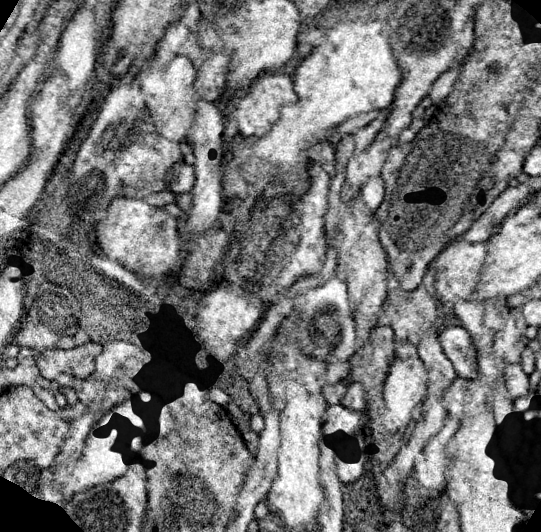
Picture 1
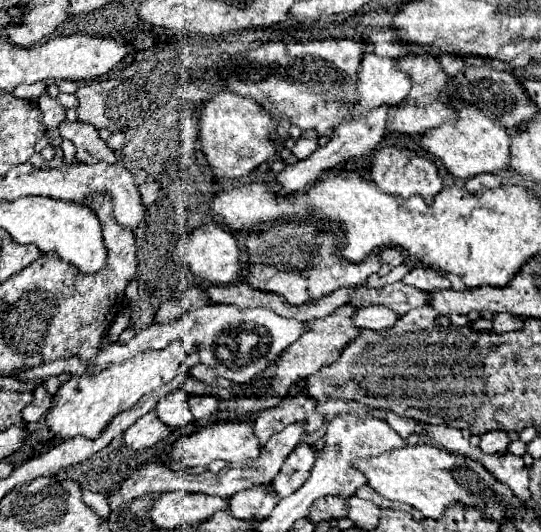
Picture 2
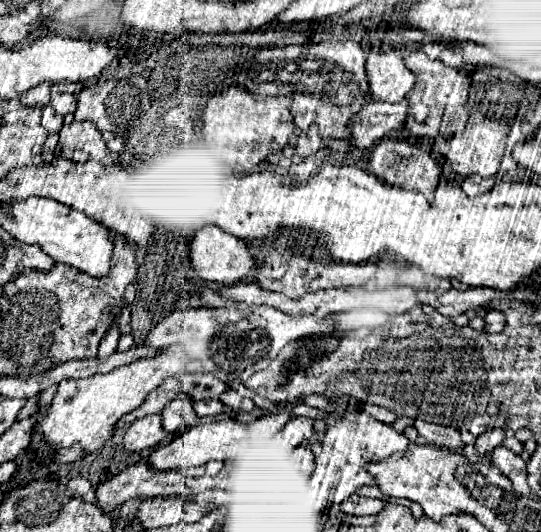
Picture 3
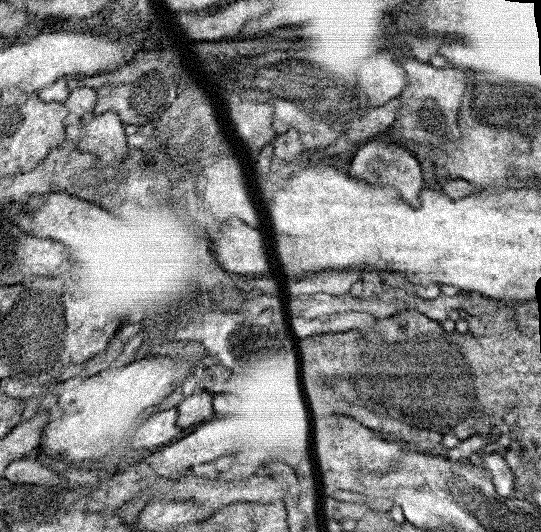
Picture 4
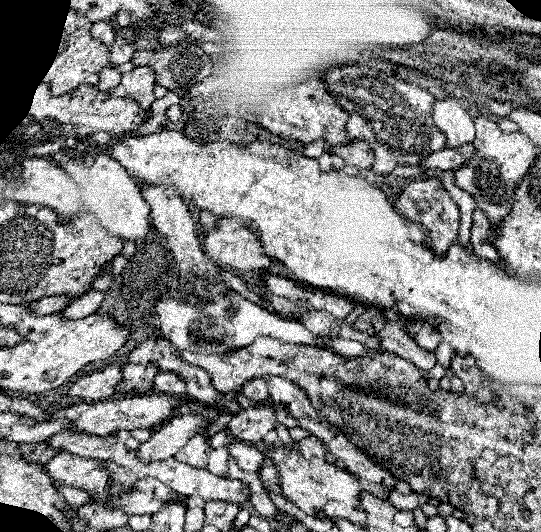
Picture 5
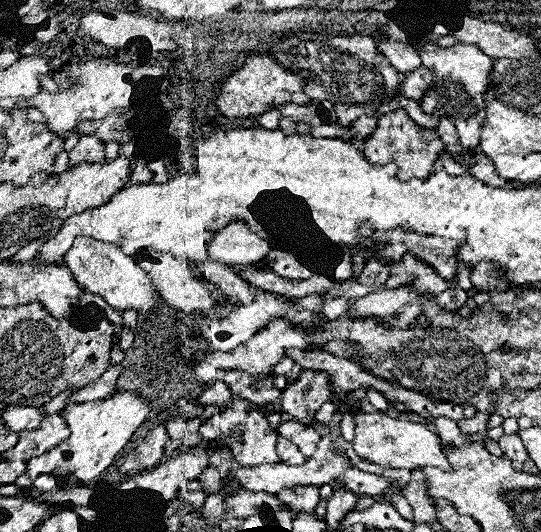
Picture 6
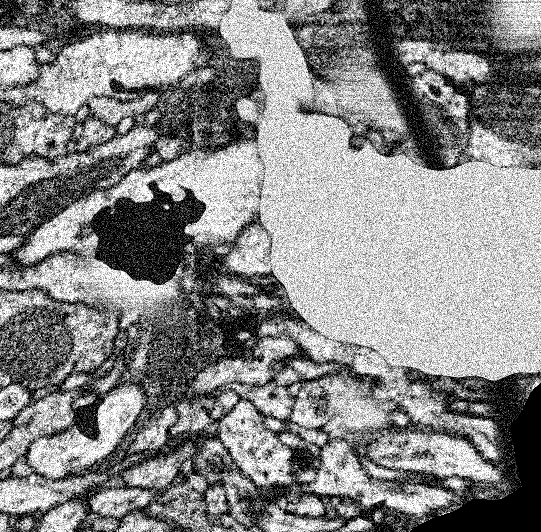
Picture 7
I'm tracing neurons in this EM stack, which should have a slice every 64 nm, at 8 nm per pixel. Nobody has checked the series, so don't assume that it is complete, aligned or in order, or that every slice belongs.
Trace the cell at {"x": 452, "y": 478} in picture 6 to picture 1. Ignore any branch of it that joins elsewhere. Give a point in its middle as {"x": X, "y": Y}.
{"x": 527, "y": 246}

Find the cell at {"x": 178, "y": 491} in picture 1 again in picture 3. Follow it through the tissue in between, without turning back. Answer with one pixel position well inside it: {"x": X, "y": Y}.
{"x": 44, "y": 318}

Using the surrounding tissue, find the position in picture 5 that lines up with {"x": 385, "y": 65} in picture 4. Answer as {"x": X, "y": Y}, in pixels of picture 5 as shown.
{"x": 457, "y": 113}

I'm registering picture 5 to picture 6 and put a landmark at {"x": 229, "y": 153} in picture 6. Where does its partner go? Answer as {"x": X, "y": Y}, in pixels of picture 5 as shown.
{"x": 264, "y": 161}

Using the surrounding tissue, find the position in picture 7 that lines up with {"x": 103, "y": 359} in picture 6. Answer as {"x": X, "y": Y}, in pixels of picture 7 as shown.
{"x": 111, "y": 340}

